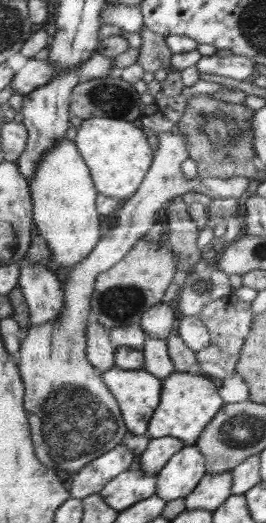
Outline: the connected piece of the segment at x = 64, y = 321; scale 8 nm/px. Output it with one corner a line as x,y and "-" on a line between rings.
177,127
168,132
158,133
158,150
156,150
155,161
151,163
151,170
147,171
142,185
130,199
123,202
123,206
114,214
118,223
116,227
107,232
100,243
84,258
78,262
74,268
70,269
66,275
63,293
65,297
65,309
56,322
48,322
40,326
29,326
28,334
22,339
19,350
16,353
17,362
20,365
20,375
24,381
24,409
29,422
30,434
34,440
35,454
40,462
48,467
55,467
62,471
66,476
83,469
87,463
95,461
100,455
104,455
111,450
115,450
123,438
127,436
126,421
123,419
120,403
112,395
110,388
104,383
103,376
91,364
87,358
87,325
91,318
91,297
95,293
95,285
98,277
115,266
122,258
126,257
138,239
146,235
146,231
154,225
156,221
156,211
162,209
170,199
178,198
185,193
194,191
216,197
234,197
239,199
248,187
250,178
246,176
235,176
232,179
220,179
216,177
196,177
196,179
186,179
182,169
182,163
190,157
187,148
187,135
180,132

